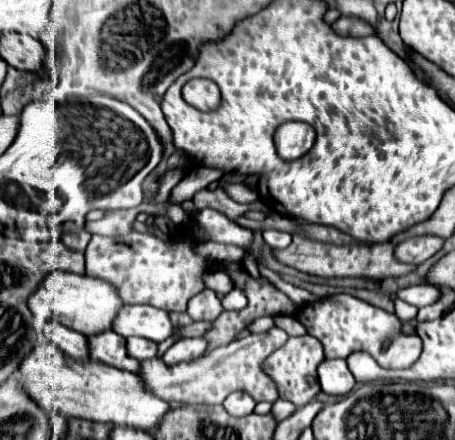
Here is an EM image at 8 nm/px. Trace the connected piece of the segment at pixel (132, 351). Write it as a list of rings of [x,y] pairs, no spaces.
[[[133,336],[133,338],[127,338],[127,352],[135,360],[143,362],[143,360],[149,360],[149,358],[157,356],[157,344],[147,340],[147,338],[135,338]]]

